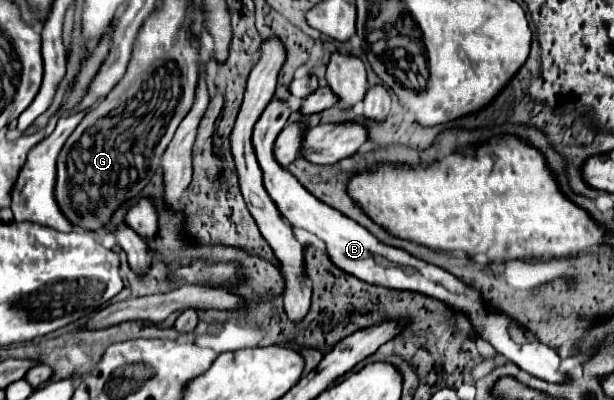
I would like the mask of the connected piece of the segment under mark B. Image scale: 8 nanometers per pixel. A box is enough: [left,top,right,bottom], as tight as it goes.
[253,98,569,384]

